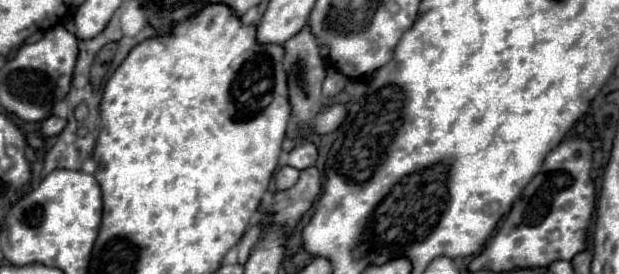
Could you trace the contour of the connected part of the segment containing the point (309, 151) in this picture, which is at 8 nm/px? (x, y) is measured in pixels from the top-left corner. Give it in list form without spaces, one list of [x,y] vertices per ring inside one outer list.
[[[302,142],[298,144],[290,156],[288,156],[288,164],[294,166],[296,170],[306,170],[310,166],[316,164],[316,158],[318,158],[318,150],[312,142]]]

